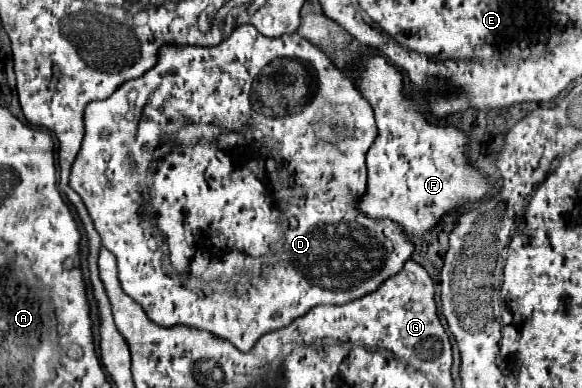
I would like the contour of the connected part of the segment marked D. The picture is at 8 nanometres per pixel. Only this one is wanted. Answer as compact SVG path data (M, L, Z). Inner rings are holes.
M239 25L239 29L235 29L235 33L231 33L231 37L227 37L227 41L223 41L217 47L191 47L187 51L175 49L173 45L161 47L159 61L157 61L155 69L149 69L143 77L127 81L111 97L107 97L103 101L89 103L85 109L85 139L83 139L81 151L79 151L79 155L73 163L73 169L71 169L71 187L81 195L83 203L85 203L85 207L95 223L95 229L101 235L102 246L107 247L117 257L119 281L121 281L123 291L129 293L129 297L133 297L145 309L145 313L151 321L157 321L157 325L161 325L161 321L163 321L163 327L171 327L173 323L201 327L201 329L215 333L217 337L229 339L239 351L251 351L261 335L275 331L275 329L281 329L281 327L287 327L293 319L305 315L315 305L321 305L321 303L343 305L347 301L353 301L357 297L363 297L363 295L375 291L383 281L387 281L389 277L399 273L403 269L403 263L411 257L413 245L407 237L403 237L403 233L399 233L397 225L391 225L391 221L369 219L367 215L355 211L355 207L353 207L355 199L359 195L363 195L363 191L367 187L365 153L371 147L371 143L375 141L373 137L377 137L377 131L375 131L375 119L373 119L371 105L359 95L359 91L353 87L353 83L347 77L343 77L343 73L331 63L331 59L321 49L317 49L313 43L299 37L297 33L283 35L279 39L269 39L269 37L263 37L253 25ZM185 123L217 123L223 129L229 129L229 133L215 139L215 141L203 139L195 147L193 145L179 147L155 165L153 153L161 145L161 135L175 135L185 127ZM275 145L281 151L281 159L283 159L285 167L281 165L281 161L277 161L277 165L275 165ZM281 169L287 173L287 183L281 179ZM149 213L153 215L155 223L151 221ZM165 243L169 245L169 251L171 251L171 255L169 255L171 263L167 261ZM247 257L251 257L251 263L245 263L245 267L243 267L243 261ZM183 267L187 267L189 273L195 275L194 281L185 279L186 275L181 274ZM196 277L205 281L205 285L211 285L211 283L219 285L219 289L204 288Z

